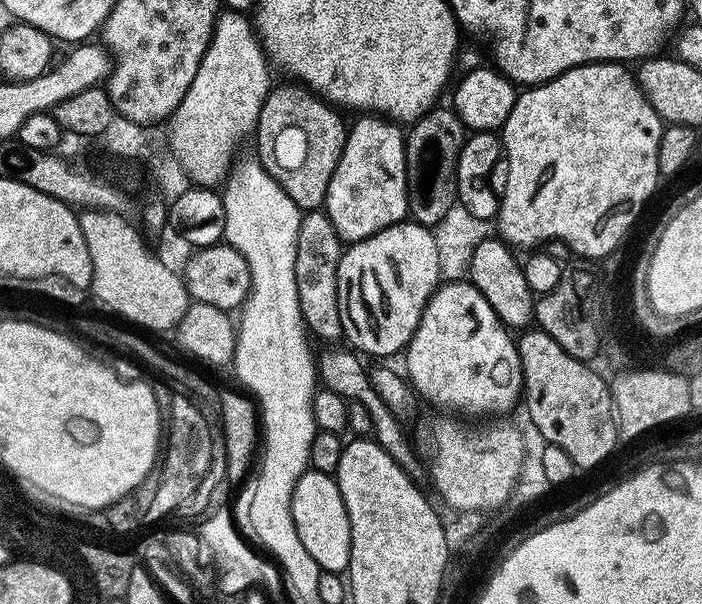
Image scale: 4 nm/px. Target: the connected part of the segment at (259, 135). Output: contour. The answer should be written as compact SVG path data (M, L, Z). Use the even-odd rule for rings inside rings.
M296 82L273 87L254 133L259 159L304 214L323 209L335 171L342 162L349 125L333 105Z

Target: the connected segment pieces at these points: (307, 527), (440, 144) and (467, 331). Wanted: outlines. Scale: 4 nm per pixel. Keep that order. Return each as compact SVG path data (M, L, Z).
M309 470L298 482L293 496L293 518L302 546L325 573L347 573L352 566L352 523L335 475Z
M440 106L411 127L406 138L407 182L411 217L415 223L435 228L459 201L457 164L465 148L468 131L455 109Z
M468 280L449 281L443 283L432 296L423 312L422 322L419 324L424 332L415 332L420 336L420 344L411 340L413 348L424 348L424 352L406 352L404 360L408 366L408 378L413 389L424 397L442 406L452 406L462 412L470 414L502 414L520 404L524 387L524 368L504 368L504 364L496 364L496 356L504 356L504 352L496 352L500 344L492 344L492 320L500 320L494 307L488 302L481 290Z

